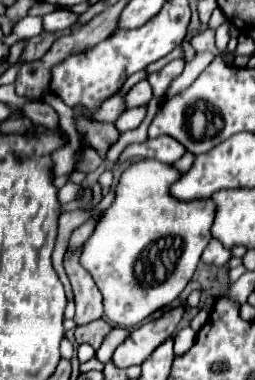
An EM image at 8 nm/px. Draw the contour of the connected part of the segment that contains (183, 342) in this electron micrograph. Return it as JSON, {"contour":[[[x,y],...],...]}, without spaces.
{"contour":[[[188,326],[184,330],[180,330],[176,336],[174,336],[174,356],[180,356],[184,354],[192,344],[194,344],[194,336],[196,332]]]}

